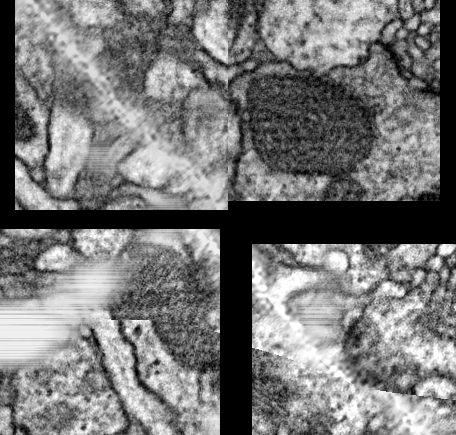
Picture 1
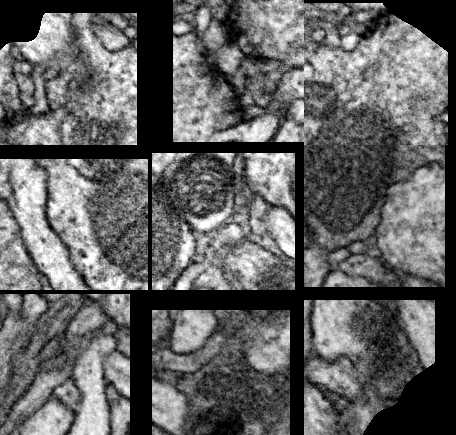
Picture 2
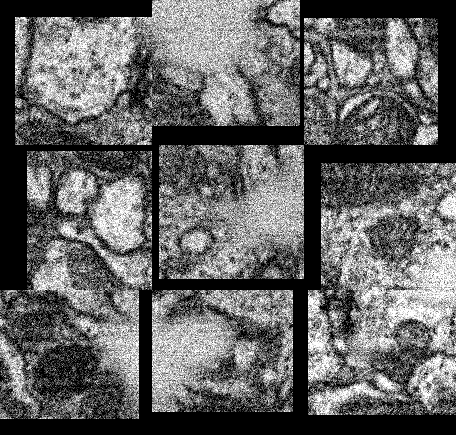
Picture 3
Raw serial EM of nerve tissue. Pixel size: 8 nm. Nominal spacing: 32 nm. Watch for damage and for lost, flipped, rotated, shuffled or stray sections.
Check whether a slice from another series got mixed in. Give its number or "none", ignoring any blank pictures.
none

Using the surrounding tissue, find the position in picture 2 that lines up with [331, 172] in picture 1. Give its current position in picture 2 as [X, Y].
[327, 122]

